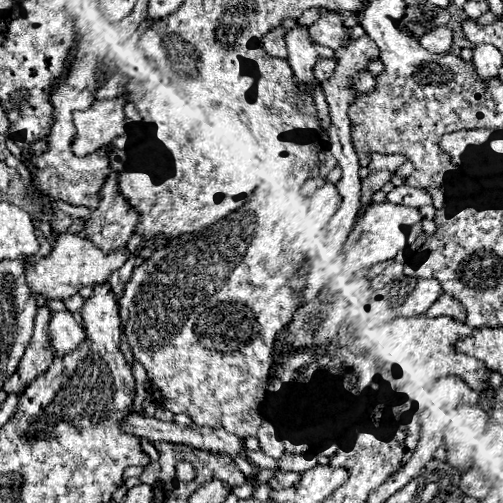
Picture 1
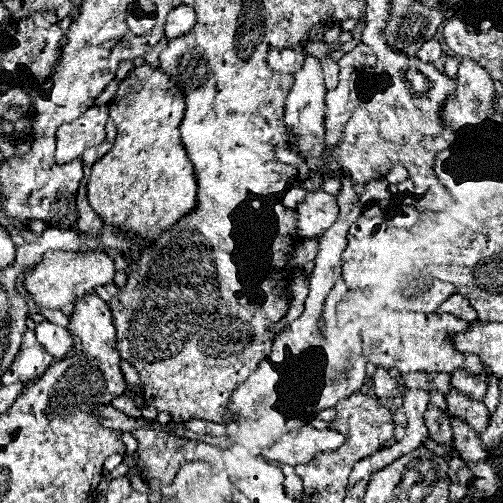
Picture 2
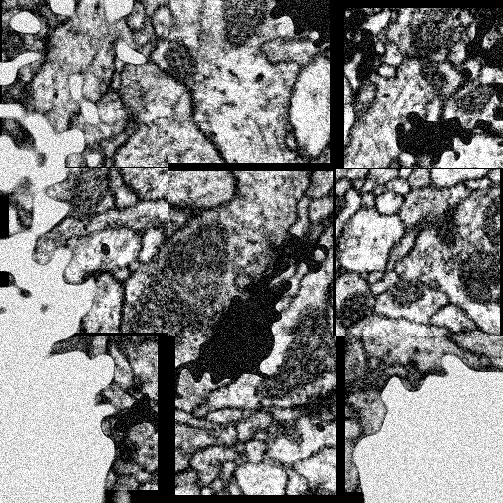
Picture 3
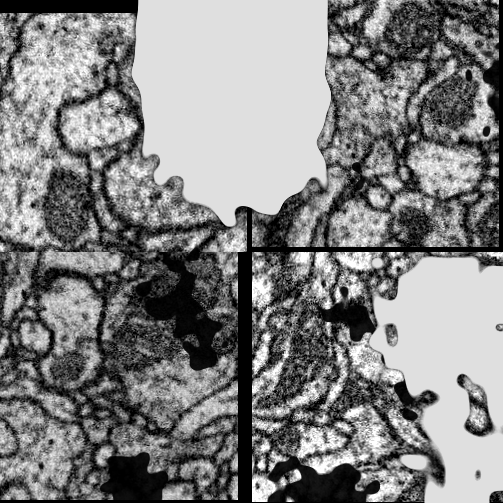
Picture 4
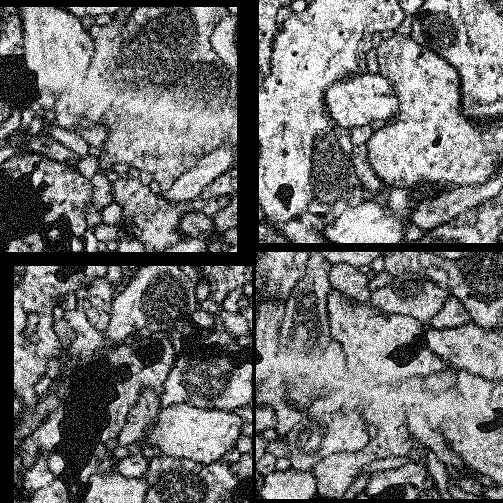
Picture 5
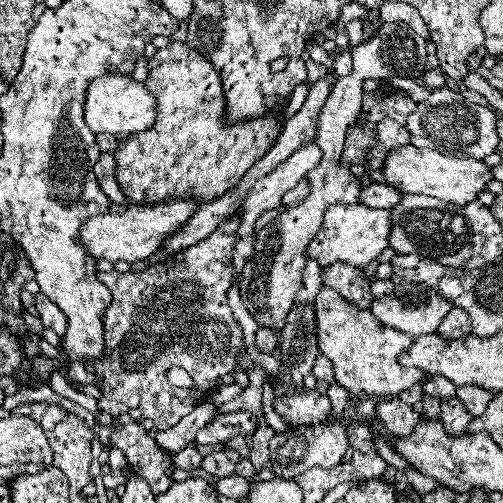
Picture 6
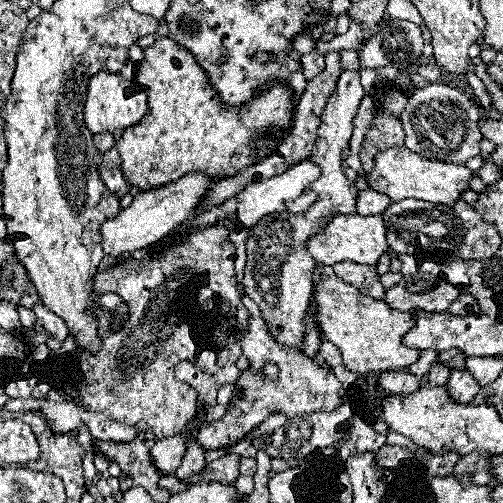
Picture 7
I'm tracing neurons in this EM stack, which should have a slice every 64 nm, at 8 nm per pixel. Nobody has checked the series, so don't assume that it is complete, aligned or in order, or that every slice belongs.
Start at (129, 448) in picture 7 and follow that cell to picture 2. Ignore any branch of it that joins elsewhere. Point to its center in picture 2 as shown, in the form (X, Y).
(160, 455)

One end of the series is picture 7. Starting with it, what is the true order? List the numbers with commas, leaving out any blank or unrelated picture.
7, 6, 5, 4, 3, 2, 1

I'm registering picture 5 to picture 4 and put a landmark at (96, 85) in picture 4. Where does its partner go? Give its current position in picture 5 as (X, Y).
(355, 73)

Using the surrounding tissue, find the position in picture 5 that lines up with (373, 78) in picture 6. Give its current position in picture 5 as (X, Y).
(132, 334)

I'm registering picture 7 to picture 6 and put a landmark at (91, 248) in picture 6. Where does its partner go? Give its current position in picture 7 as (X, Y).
(97, 251)

